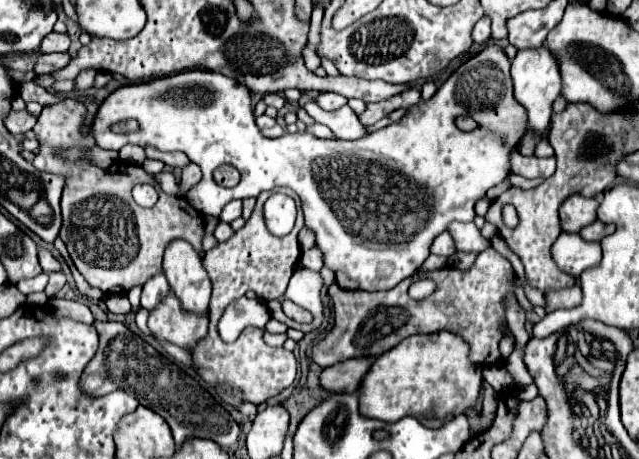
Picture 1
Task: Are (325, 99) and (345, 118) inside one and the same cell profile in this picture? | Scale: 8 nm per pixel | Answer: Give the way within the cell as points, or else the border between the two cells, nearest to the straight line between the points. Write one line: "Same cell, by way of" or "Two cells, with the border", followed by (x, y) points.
Two cells, with the border (314, 100), (315, 103), (318, 103), (319, 107), (322, 107), (325, 111), (336, 111), (337, 109), (340, 109), (341, 107), (344, 107), (347, 104)

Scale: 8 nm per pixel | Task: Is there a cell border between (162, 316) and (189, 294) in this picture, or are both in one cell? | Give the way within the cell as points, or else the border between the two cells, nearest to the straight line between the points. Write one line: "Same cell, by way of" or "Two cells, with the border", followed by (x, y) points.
Two cells, with the border (170, 290), (173, 291), (173, 293), (175, 293), (175, 295), (180, 299), (180, 302), (183, 304), (184, 310), (192, 311), (194, 314), (207, 313)

